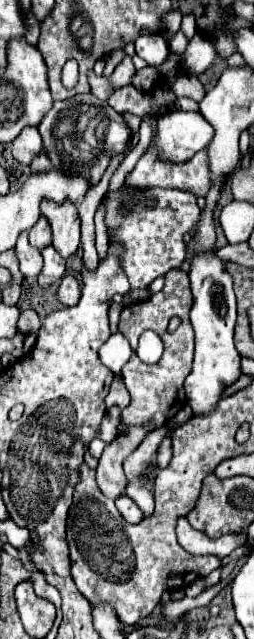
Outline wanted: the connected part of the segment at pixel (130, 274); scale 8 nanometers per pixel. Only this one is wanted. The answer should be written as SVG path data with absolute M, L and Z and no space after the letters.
M119 190L107 196L107 230L113 240L125 246L123 270L133 290L147 288L155 278L165 276L171 268L177 268L187 258L187 244L183 236L193 230L201 218L197 198L183 190Z

